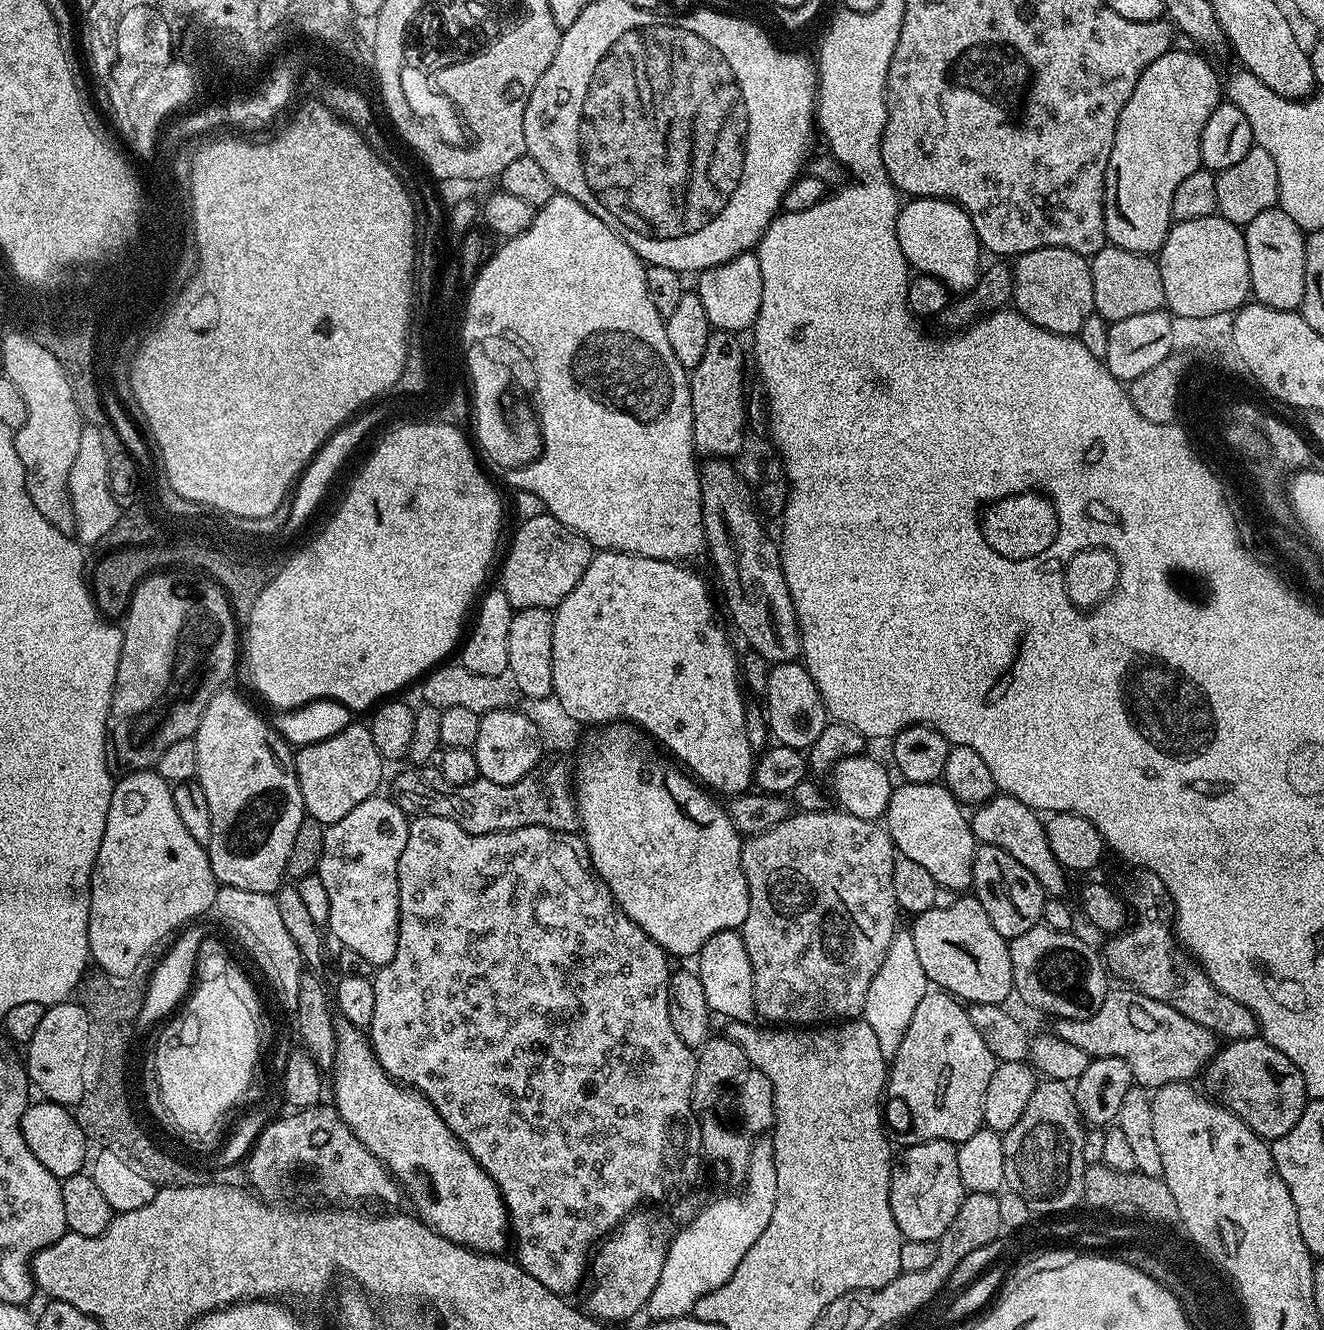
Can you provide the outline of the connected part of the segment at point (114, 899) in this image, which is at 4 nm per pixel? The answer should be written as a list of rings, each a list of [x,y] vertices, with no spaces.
[[[154,770],[129,772],[121,777],[112,785],[106,830],[102,834],[102,846],[98,846],[96,865],[92,868],[88,923],[88,948],[95,950],[100,964],[112,968],[112,972],[128,972],[128,968],[133,968],[136,960],[140,960],[140,952],[144,952],[156,936],[164,936],[168,928],[183,928],[203,912],[211,913],[218,887],[208,861],[207,847],[190,835],[174,806],[173,785]]]

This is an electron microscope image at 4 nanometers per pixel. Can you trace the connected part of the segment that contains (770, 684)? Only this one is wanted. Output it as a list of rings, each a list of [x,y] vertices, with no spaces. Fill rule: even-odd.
[[[800,662],[772,664],[768,670],[762,700],[771,739],[777,745],[799,750],[811,749],[812,744],[818,742],[818,734],[822,734],[830,722],[828,711],[824,709],[824,703],[818,694],[818,686],[814,686],[814,678],[810,678],[808,669]]]

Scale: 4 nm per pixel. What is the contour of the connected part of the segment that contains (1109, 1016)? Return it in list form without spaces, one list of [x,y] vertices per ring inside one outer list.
[[[1131,986],[1113,987],[1109,991],[1107,998],[1090,1014],[1090,1018],[1081,1020],[1061,1020],[1055,1021],[1055,1035],[1066,1038],[1066,1042],[1071,1042],[1073,1046],[1078,1046],[1078,1050],[1086,1050],[1090,1058],[1098,1056],[1117,1056],[1126,1062],[1132,1071],[1133,1081],[1141,1088],[1155,1090],[1174,1084],[1177,1082],[1192,1082],[1207,1069],[1212,1063],[1213,1056],[1218,1051],[1217,1037],[1212,1035],[1210,1030],[1198,1026],[1198,1022],[1190,1022],[1186,1014],[1178,1014],[1170,1006],[1150,998],[1146,994],[1136,991]]]

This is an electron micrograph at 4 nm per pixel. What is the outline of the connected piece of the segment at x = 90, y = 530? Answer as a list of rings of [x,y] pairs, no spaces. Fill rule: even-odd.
[[[86,427],[78,454],[74,457],[74,466],[70,466],[70,478],[68,479],[68,493],[72,499],[72,509],[76,519],[75,539],[81,545],[99,545],[104,535],[118,522],[122,508],[118,499],[110,490],[110,482],[107,481],[107,460],[110,453],[109,446],[104,445],[101,429]]]

